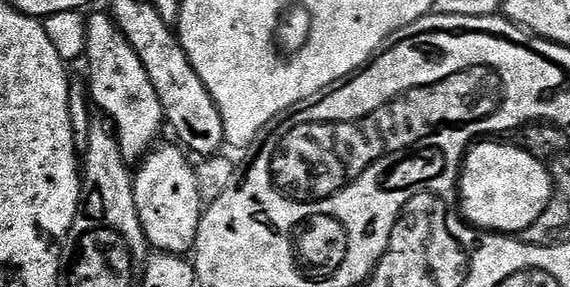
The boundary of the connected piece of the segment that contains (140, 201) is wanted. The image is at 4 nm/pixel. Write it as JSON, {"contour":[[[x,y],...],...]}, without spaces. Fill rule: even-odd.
{"contour":[[[157,145],[144,155],[138,166],[140,171],[137,169],[132,179],[134,204],[138,208],[138,220],[144,233],[145,243],[153,251],[162,254],[187,255],[193,249],[195,238],[198,236],[202,213],[202,202],[200,204],[202,187],[197,179],[197,167],[193,163],[188,163],[187,157],[189,158],[189,155],[179,145]]]}

